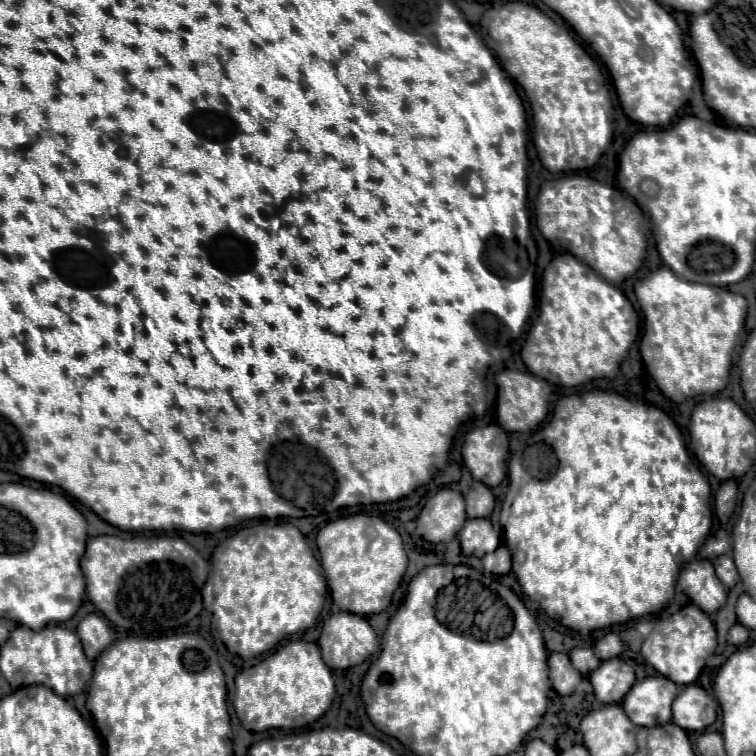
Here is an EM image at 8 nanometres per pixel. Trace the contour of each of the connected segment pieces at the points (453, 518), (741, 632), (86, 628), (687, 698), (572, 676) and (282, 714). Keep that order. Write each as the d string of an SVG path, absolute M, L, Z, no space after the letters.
M443 488L435 496L431 496L419 512L415 532L431 544L449 542L457 536L465 520L467 514L463 496L455 490Z
M741 624L731 626L731 630L727 632L727 642L735 644L735 646L743 646L747 642L747 638L749 638L749 630Z
M87 614L77 626L77 634L89 660L95 660L113 642L113 628L99 614Z
M697 684L687 686L673 700L673 722L685 732L703 732L717 718L713 698Z
M551 652L549 654L549 678L553 688L557 690L559 696L569 696L575 692L575 686L583 680L581 672L577 672L567 654L559 654L559 652Z
M295 640L259 664L242 669L235 678L235 692L231 703L241 724L251 732L269 729L294 731L317 722L331 706L335 696L335 682L329 666L325 666L319 646L315 642Z

